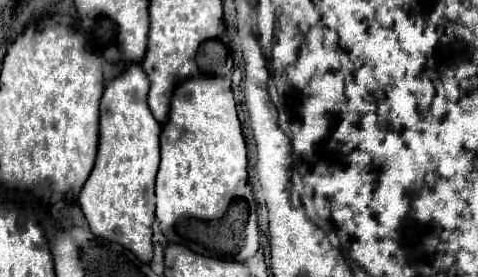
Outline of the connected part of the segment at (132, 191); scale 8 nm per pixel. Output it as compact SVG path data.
M132 64L124 74L114 78L100 100L100 142L98 158L90 178L80 192L80 208L94 236L114 240L130 248L138 260L152 260L152 222L154 222L154 180L160 162L160 124L146 104L148 80L142 66Z

